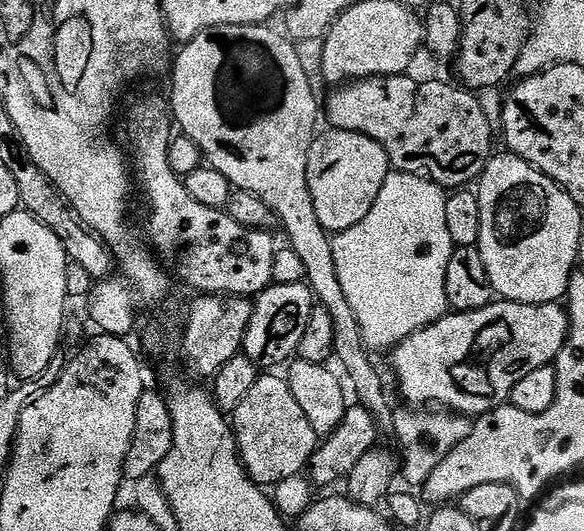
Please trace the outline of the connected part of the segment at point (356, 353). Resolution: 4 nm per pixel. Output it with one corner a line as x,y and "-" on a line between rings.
250,23
249,25
229,25
211,27
188,43
182,44
183,51
174,56
171,75
171,113
178,130
188,135
201,149
204,160
217,168
231,182
232,188
248,191
255,195
270,209
272,216
283,226
287,234
286,242
298,253
305,265
305,280
315,294
318,306
323,307
333,317
334,358
347,370
355,391
359,394
358,402
375,419
380,436
387,437
394,429
394,415
397,403
391,400
389,392
383,388
383,379
375,372
371,364
372,356
363,342
363,334
357,325
357,317
337,281
337,265
333,261
332,236
317,221
317,209
313,209
313,197
307,184
307,158
311,144
317,138
315,122
321,119
321,103
315,100
315,91
311,88
311,79
303,68
303,59
294,42
282,30
274,31
271,25

